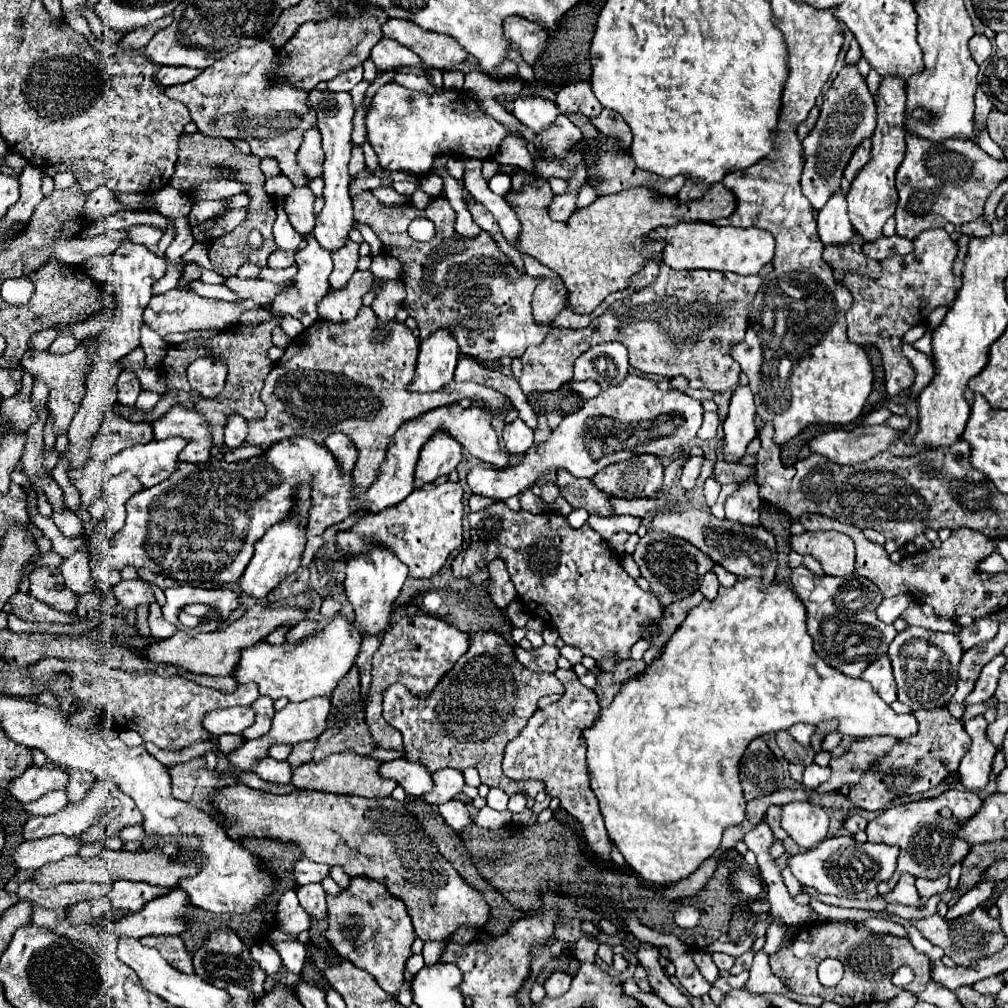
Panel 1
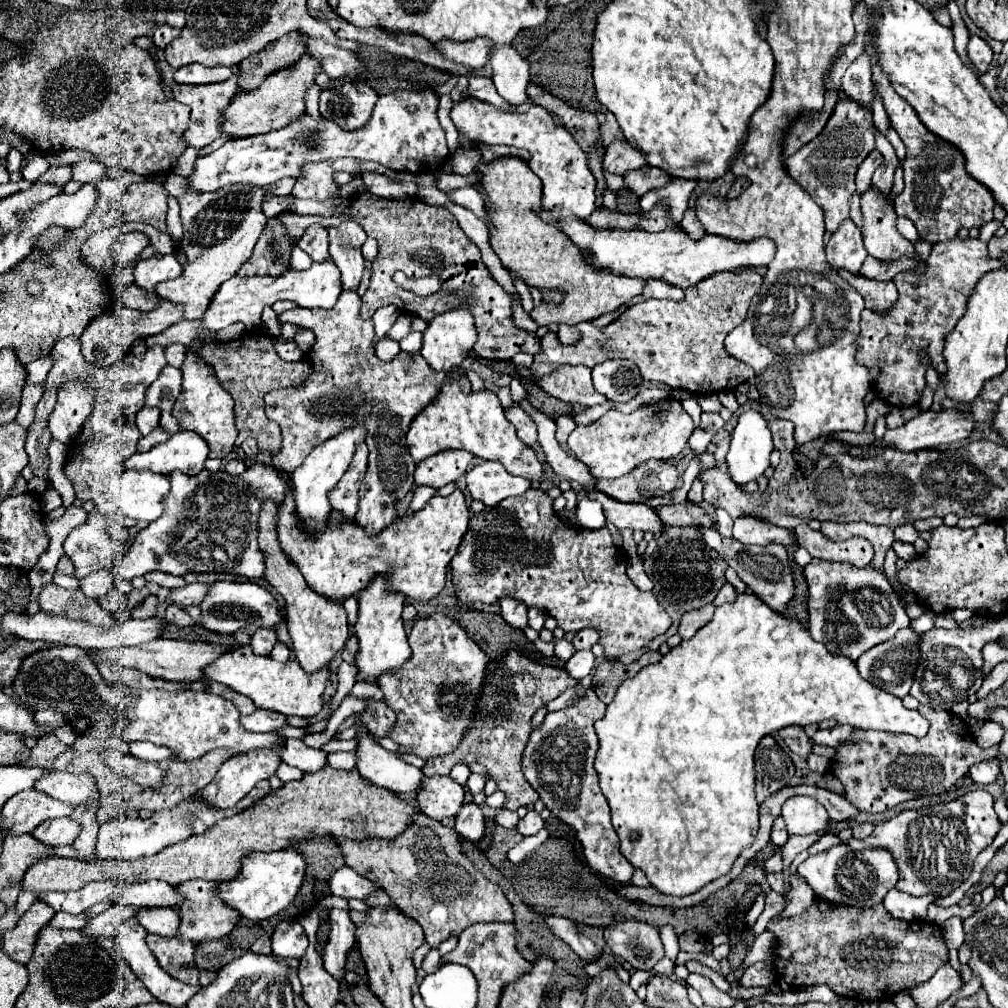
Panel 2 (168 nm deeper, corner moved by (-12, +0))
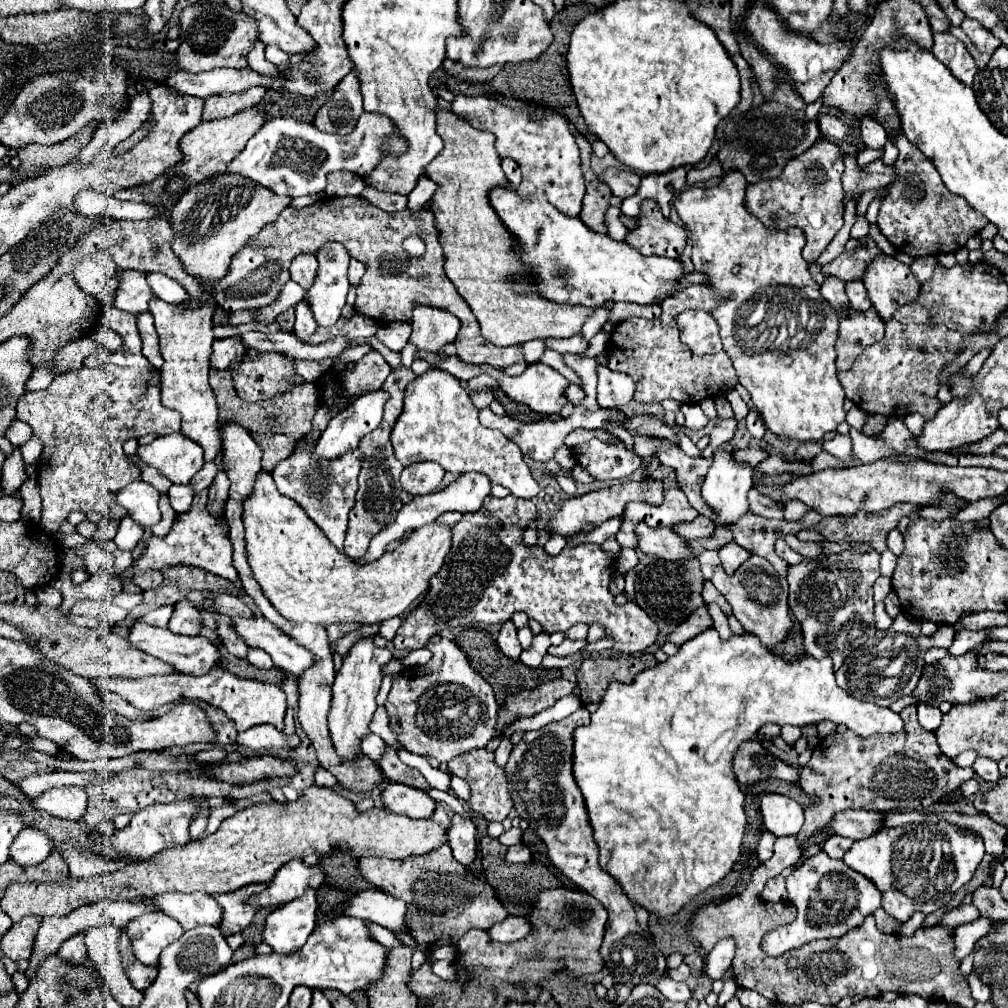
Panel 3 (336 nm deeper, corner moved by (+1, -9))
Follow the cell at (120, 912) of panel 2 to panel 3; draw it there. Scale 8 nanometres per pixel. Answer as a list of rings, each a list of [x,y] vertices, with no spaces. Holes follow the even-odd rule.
[[[84,932],[68,938],[60,950],[58,950],[58,956],[64,958],[66,962],[72,962],[72,964],[82,964],[86,958],[88,958],[88,950],[84,948]]]

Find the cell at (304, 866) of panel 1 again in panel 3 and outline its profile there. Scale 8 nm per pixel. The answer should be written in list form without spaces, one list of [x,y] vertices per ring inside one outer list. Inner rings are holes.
[[[362,890],[344,900],[344,914],[356,918],[368,918],[392,932],[404,930],[404,900],[392,898],[380,890]]]

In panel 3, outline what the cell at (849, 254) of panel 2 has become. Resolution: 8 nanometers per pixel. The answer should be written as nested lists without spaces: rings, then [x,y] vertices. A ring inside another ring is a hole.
[[[824,276],[820,292],[828,300],[828,304],[836,308],[838,316],[842,316],[842,306],[848,304],[848,298],[846,298],[846,292],[844,292],[844,282],[832,280],[832,276]]]

